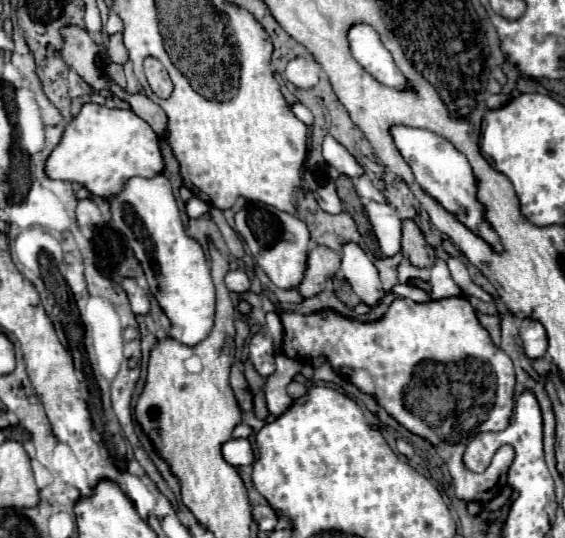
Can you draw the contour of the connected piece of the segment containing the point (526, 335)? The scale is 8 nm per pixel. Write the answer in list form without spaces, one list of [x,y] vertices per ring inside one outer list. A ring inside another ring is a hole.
[[[522,319],[520,321],[520,339],[522,339],[524,351],[530,359],[540,359],[546,355],[548,337],[546,337],[546,329],[540,321]]]

